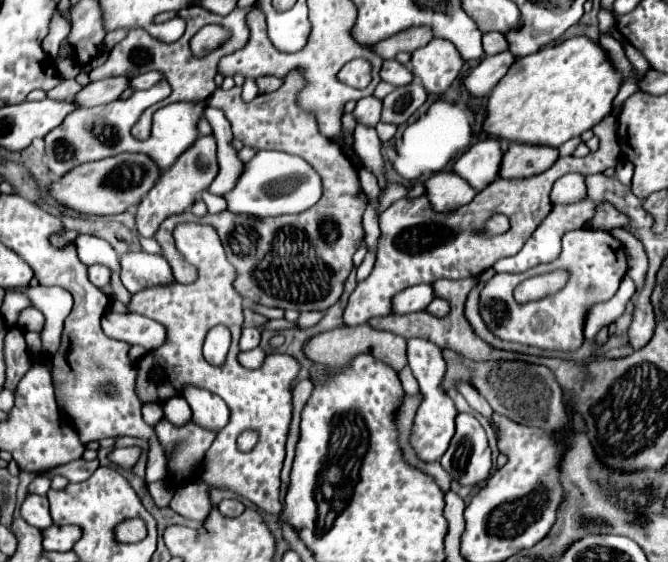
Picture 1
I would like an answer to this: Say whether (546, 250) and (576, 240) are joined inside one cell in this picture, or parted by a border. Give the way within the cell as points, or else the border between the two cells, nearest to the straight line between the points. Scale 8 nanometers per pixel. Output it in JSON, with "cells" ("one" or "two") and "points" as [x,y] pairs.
{"cells":"two","points":[[496,273],[522,273],[537,265],[548,264],[548,262],[556,260],[561,252],[564,234],[585,227]]}

